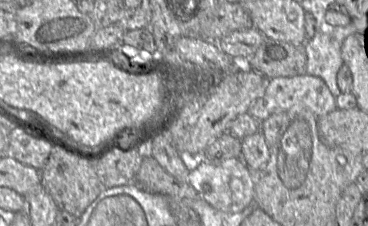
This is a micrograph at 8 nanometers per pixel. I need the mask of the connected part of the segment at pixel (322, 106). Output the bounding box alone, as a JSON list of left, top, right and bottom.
[248,74,337,122]

